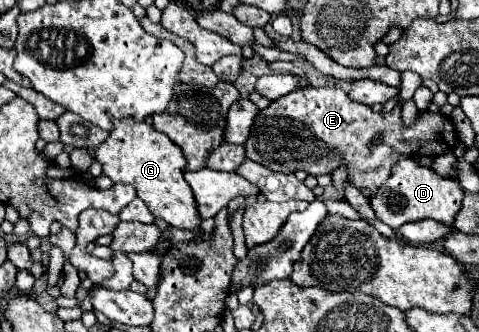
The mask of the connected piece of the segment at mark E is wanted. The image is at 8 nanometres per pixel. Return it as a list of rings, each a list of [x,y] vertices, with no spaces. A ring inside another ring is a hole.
[[[305,87],[295,89],[287,97],[273,101],[255,117],[253,131],[245,143],[247,159],[273,169],[275,173],[295,173],[299,169],[309,175],[331,175],[339,167],[347,167],[347,179],[367,197],[377,193],[379,185],[389,179],[391,167],[399,157],[413,153],[439,155],[451,151],[459,143],[451,117],[431,111],[419,111],[413,125],[405,125],[401,105],[389,113],[375,113],[369,105],[355,103],[339,87]]]

